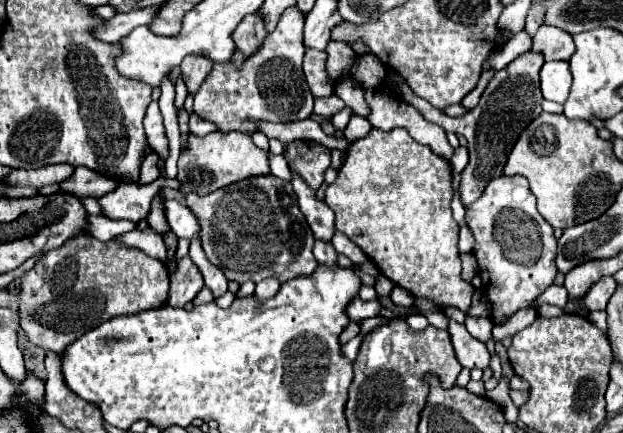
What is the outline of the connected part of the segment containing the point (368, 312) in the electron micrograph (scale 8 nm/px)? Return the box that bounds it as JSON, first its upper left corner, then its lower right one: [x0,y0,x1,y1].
[348,298,382,322]

